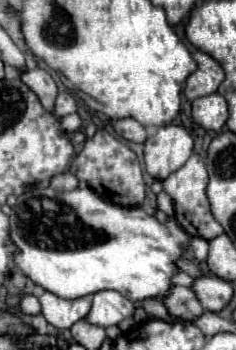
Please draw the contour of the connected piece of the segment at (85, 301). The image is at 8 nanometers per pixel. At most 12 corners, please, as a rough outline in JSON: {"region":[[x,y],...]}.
{"region":[[46,291],[42,315],[56,329],[70,329],[90,313],[90,297],[66,301]]}

